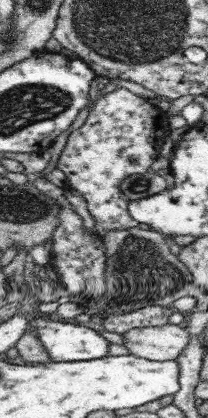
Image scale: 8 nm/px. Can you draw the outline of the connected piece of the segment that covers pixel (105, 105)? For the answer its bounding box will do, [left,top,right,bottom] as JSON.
[57,87,168,238]

